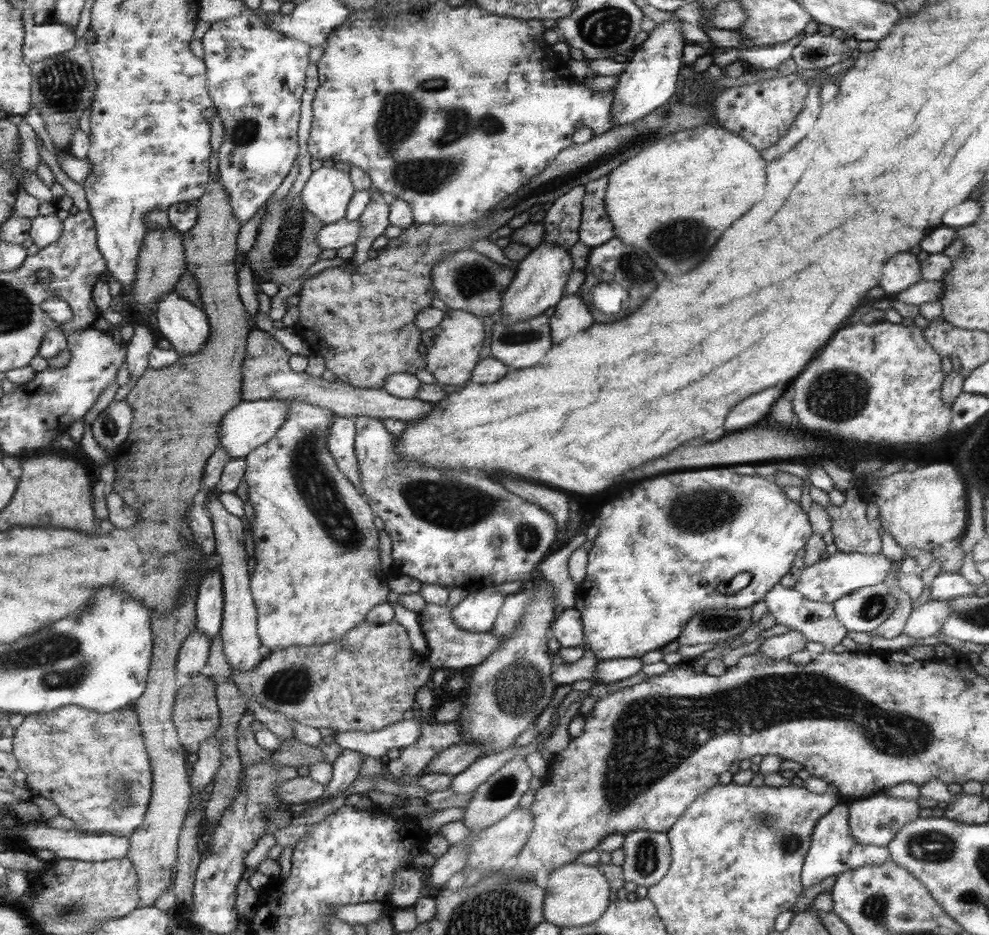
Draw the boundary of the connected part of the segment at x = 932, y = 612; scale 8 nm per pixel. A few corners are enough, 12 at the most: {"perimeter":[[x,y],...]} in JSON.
{"perimeter":[[948,601],[913,606],[901,634],[925,642],[943,628]]}

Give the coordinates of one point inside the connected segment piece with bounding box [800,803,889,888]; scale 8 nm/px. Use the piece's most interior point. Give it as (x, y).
(833, 850)

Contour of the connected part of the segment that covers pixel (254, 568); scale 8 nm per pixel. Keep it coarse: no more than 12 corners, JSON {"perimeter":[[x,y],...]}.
{"perimeter":[[290,404],[244,456],[267,653],[388,600],[374,512]]}

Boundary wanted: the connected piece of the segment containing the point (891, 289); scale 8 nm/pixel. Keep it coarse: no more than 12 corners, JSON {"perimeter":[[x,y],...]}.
{"perimeter":[[897,254],[881,272],[879,287],[893,298],[919,281],[920,262]]}

